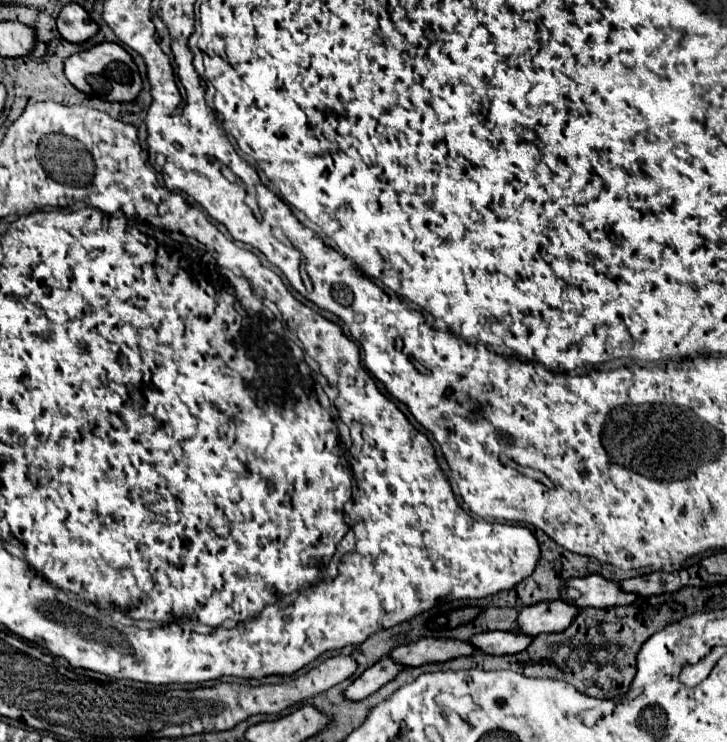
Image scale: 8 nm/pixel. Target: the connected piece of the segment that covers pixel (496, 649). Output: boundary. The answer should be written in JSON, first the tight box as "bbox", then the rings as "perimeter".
{"bbox":[471,632,531,654],"perimeter":[[[481,632],[471,636],[471,646],[483,650],[485,654],[517,654],[531,644],[529,636],[519,636],[517,632]]]}

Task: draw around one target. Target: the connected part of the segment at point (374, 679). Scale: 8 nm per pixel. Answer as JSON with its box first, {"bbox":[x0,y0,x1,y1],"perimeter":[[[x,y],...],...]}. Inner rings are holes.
{"bbox":[345,658,401,700],"perimeter":[[[381,658],[377,664],[373,664],[371,668],[367,668],[357,680],[353,680],[349,684],[349,688],[345,690],[345,698],[347,700],[363,700],[363,698],[367,698],[377,688],[381,688],[383,684],[387,684],[399,670],[401,670],[399,664],[395,664],[393,660]]]}

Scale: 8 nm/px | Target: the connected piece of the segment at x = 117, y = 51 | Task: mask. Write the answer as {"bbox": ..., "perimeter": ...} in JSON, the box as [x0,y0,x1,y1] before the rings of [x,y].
{"bbox":[65,42,141,102],"perimeter":[[[101,42],[89,50],[71,54],[65,60],[65,78],[81,92],[89,96],[99,96],[107,102],[129,102],[141,92],[141,78],[131,56],[115,42]]]}

